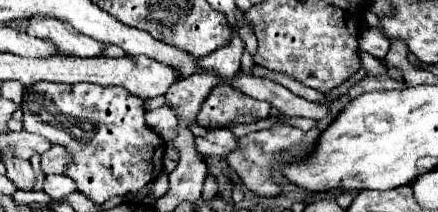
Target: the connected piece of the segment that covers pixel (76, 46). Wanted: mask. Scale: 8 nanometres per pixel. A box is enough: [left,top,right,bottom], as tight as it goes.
[26,16,104,58]

